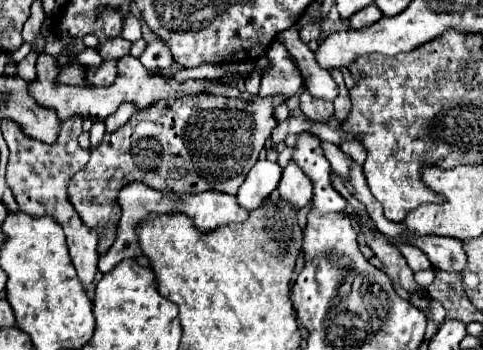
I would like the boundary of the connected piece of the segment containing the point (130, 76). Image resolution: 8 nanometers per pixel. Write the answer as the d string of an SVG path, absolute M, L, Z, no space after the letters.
M43 52L39 56L39 60L37 60L37 80L29 82L29 92L39 104L57 110L57 116L61 120L67 120L71 116L81 116L83 120L91 118L91 122L99 122L99 120L105 120L107 116L111 116L113 112L117 112L117 108L123 102L133 102L137 106L137 110L145 110L151 104L157 104L159 100L195 96L195 94L207 92L209 84L213 84L213 82L221 82L221 84L231 86L231 88L235 86L235 78L227 78L227 80L221 80L221 78L217 78L217 80L185 80L185 82L179 82L179 80L163 76L163 74L151 74L133 56L123 56L119 60L117 78L115 78L115 82L111 86L63 86L63 84L55 84L55 76L57 74L59 74L57 60Z

